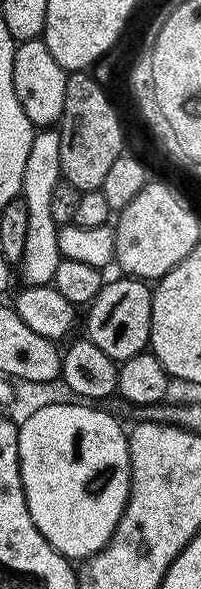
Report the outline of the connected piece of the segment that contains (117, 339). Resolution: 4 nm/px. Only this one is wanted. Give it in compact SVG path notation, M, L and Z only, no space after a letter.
M138 278L108 279L87 312L86 339L93 341L109 358L122 362L148 351L151 343L152 289Z

